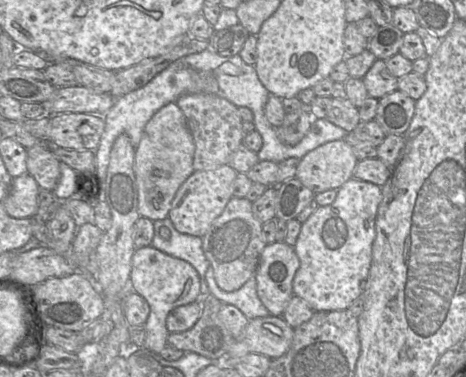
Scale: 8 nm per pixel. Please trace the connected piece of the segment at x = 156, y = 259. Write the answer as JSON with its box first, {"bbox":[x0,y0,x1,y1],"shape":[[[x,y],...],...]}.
{"bbox":[129,246,201,354],"shape":[[[145,246],[136,249],[132,257],[129,288],[145,298],[150,306],[150,314],[145,323],[146,339],[143,348],[160,354],[168,345],[166,319],[169,313],[179,306],[201,299],[199,274],[187,261],[172,257],[152,246]]]}

